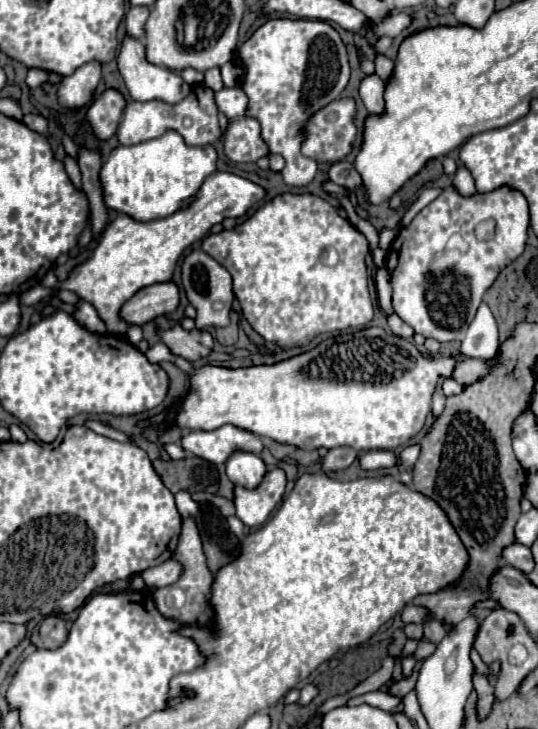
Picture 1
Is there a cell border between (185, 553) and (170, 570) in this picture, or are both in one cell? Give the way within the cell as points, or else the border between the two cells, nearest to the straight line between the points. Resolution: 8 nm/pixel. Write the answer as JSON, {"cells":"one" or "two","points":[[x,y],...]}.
{"cells":"two","points":[[154,591],[176,583],[182,575],[183,566],[172,558]]}

